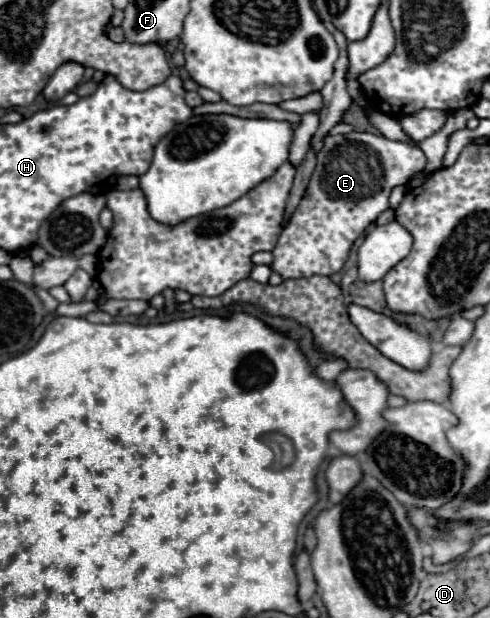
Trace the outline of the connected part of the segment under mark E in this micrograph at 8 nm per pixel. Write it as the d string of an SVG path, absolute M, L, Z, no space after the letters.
M349 132L343 136L327 136L323 150L317 154L317 168L311 176L307 192L299 202L293 218L283 228L277 246L273 248L273 266L271 270L279 272L283 278L309 278L315 274L331 276L343 268L347 262L349 250L359 234L365 234L367 226L377 220L377 216L389 208L389 192L397 184L407 184L413 172L425 168L425 154L409 144L393 142L383 136Z

